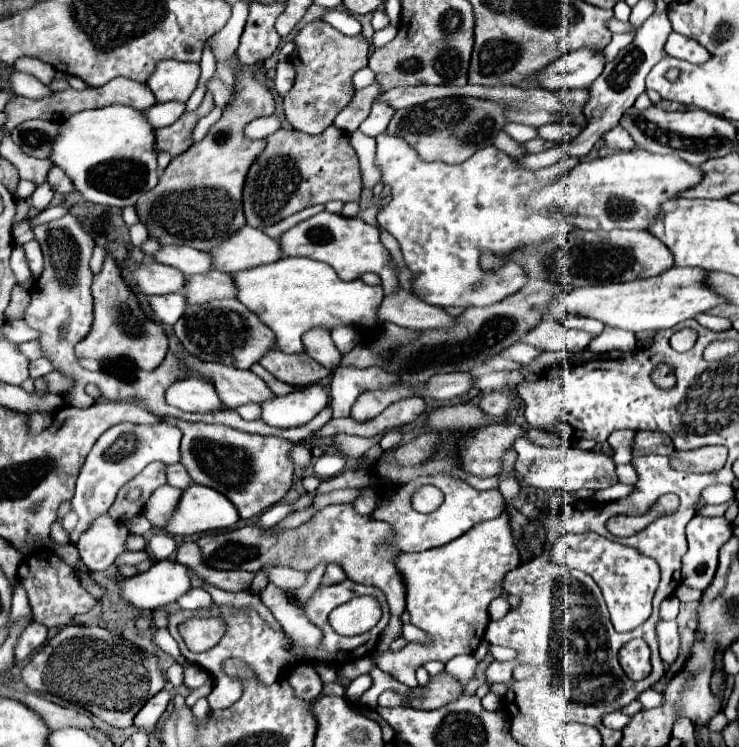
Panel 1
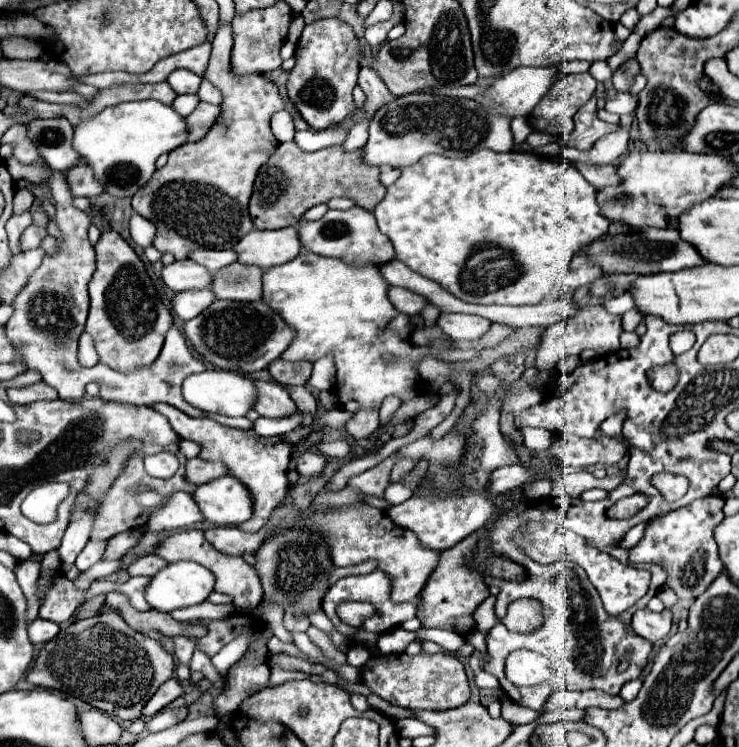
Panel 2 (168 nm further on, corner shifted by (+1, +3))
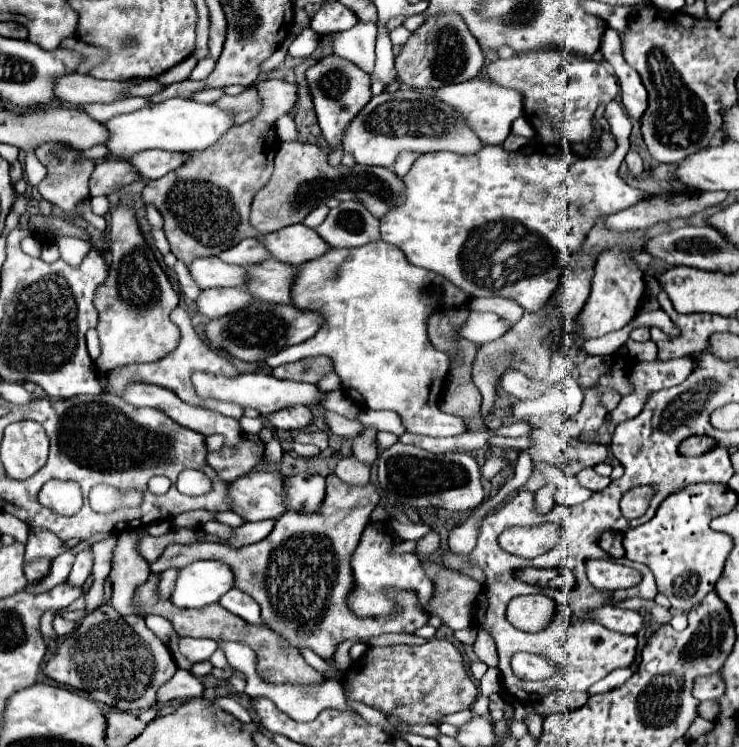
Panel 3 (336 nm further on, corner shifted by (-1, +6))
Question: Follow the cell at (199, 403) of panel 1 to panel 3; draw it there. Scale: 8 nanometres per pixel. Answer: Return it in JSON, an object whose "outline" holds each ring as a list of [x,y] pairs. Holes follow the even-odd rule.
{"outline":[[[192,372],[192,384],[194,390],[200,398],[212,398],[212,400],[222,400],[222,402],[232,402],[242,408],[254,408],[260,414],[276,412],[280,408],[304,404],[320,404],[322,392],[306,382],[288,382],[288,380],[278,380],[272,374],[238,374],[238,376],[220,376],[220,374],[210,374],[210,372]]]}

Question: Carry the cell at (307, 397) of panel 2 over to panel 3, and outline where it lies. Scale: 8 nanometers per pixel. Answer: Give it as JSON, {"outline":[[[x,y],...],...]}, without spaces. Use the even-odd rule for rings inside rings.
{"outline":[[[330,410],[324,412],[324,422],[326,422],[326,426],[328,426],[328,430],[330,430],[332,434],[346,436],[346,438],[354,436],[354,434],[360,432],[360,428],[362,428],[360,422],[348,420],[348,418],[344,418],[344,416],[336,414],[336,412],[330,412]]]}

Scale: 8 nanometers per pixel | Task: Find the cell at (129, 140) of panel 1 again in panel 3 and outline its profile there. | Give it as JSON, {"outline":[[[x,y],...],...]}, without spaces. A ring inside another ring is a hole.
{"outline":[[[170,98],[130,114],[118,114],[108,122],[104,122],[104,128],[110,134],[104,144],[110,150],[110,154],[118,160],[128,162],[132,170],[138,172],[136,166],[132,164],[132,156],[138,152],[154,148],[170,152],[190,152],[212,146],[230,128],[230,114],[220,108],[214,108],[214,104],[198,104],[194,100]]]}

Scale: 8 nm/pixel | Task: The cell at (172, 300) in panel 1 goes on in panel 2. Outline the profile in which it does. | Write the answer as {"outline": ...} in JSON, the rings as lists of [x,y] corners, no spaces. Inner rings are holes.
{"outline":[[[210,289],[182,291],[174,297],[172,307],[180,319],[188,321],[188,319],[194,319],[194,315],[200,315],[202,311],[206,311],[206,307],[210,307],[210,303],[214,301],[216,301],[216,295]]]}

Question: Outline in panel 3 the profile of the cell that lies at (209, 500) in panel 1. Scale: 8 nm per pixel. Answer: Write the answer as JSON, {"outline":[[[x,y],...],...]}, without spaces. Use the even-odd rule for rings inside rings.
{"outline":[[[250,472],[228,484],[230,510],[244,520],[278,518],[284,508],[284,476],[280,472]]]}

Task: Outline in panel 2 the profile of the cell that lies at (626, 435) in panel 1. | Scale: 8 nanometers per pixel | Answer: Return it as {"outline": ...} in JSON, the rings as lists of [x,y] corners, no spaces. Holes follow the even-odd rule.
{"outline":[[[614,413],[610,415],[602,425],[602,433],[608,435],[608,437],[618,437],[622,433],[622,425],[624,425],[624,413]]]}

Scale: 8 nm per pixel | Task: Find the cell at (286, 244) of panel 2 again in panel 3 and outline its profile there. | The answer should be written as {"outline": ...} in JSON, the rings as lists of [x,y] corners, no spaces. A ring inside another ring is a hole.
{"outline":[[[304,224],[286,226],[282,230],[258,236],[258,240],[272,254],[272,258],[292,266],[300,266],[308,260],[314,260],[328,250],[324,240],[320,240],[318,232]]]}

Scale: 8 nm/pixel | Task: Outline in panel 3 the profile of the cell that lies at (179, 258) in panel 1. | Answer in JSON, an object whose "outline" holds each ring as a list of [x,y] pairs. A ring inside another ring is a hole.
{"outline":[[[246,238],[246,240],[238,242],[236,246],[220,252],[218,258],[228,264],[248,266],[248,264],[258,264],[270,256],[268,256],[268,252],[264,252],[264,246],[256,238]]]}

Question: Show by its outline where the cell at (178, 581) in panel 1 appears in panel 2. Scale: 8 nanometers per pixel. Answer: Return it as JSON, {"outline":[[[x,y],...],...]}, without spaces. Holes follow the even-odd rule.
{"outline":[[[194,561],[170,563],[154,575],[152,583],[146,587],[146,601],[154,609],[170,613],[174,609],[184,609],[206,601],[214,591],[214,583],[214,575]]]}

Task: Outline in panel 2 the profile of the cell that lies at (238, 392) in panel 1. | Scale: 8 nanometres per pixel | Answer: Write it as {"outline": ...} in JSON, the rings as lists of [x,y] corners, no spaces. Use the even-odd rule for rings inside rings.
{"outline":[[[254,381],[254,385],[258,389],[258,399],[256,399],[254,411],[260,417],[282,419],[282,417],[290,417],[298,411],[296,403],[292,401],[292,397],[288,395],[288,391],[282,385],[268,383],[268,381]]]}

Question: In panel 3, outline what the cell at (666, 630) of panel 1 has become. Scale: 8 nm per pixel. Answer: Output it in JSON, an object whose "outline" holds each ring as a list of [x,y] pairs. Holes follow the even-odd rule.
{"outline":[[[616,606],[600,608],[596,614],[588,616],[586,620],[596,620],[598,624],[604,624],[606,628],[612,628],[622,634],[638,634],[646,626],[644,618],[636,610],[626,610]]]}

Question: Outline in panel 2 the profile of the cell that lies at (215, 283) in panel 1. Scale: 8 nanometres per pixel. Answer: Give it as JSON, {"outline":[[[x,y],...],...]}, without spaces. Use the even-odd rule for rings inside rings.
{"outline":[[[232,263],[214,273],[212,291],[218,299],[232,301],[260,301],[264,271],[254,265]]]}

